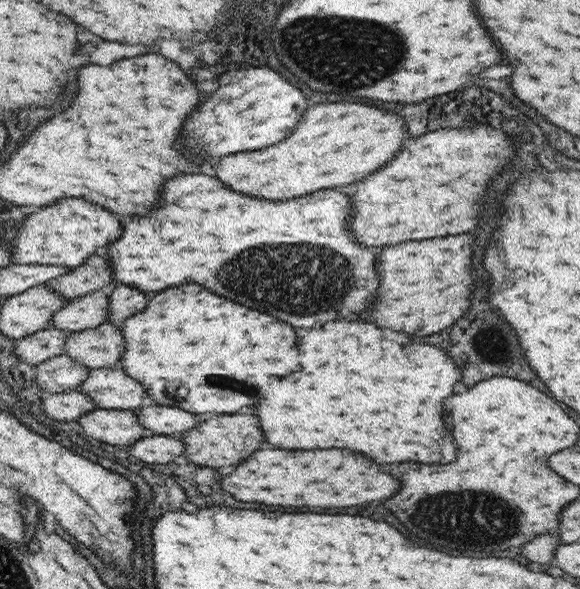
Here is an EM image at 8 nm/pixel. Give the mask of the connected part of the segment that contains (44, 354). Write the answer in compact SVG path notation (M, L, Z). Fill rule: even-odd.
M53 327L38 330L29 336L14 340L14 355L16 359L32 366L59 356L64 352L68 333Z

